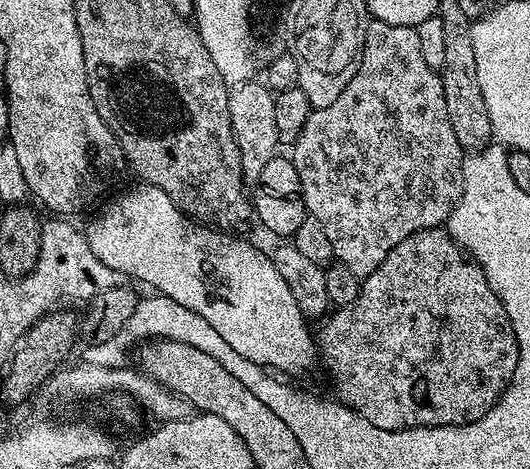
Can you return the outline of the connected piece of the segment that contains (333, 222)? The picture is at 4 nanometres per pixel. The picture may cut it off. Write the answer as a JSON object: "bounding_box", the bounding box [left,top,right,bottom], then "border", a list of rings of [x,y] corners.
{"bounding_box":[291,21,464,279],"border":[[[370,21],[367,28],[367,36],[363,40],[363,56],[355,76],[351,76],[351,84],[343,88],[339,100],[335,104],[327,104],[327,108],[312,109],[307,116],[307,122],[303,130],[299,132],[297,141],[291,146],[291,159],[298,170],[299,184],[301,185],[302,200],[308,217],[319,220],[327,231],[327,240],[331,240],[333,257],[339,263],[342,262],[351,273],[357,274],[358,279],[366,278],[383,260],[387,260],[387,252],[407,236],[411,236],[420,230],[435,230],[444,227],[449,221],[455,204],[461,199],[461,189],[464,186],[463,148],[451,128],[451,120],[447,116],[447,100],[443,100],[443,84],[441,75],[431,65],[423,60],[422,49],[419,44],[419,36],[412,26],[400,26],[399,24],[387,24],[386,22]]]}

